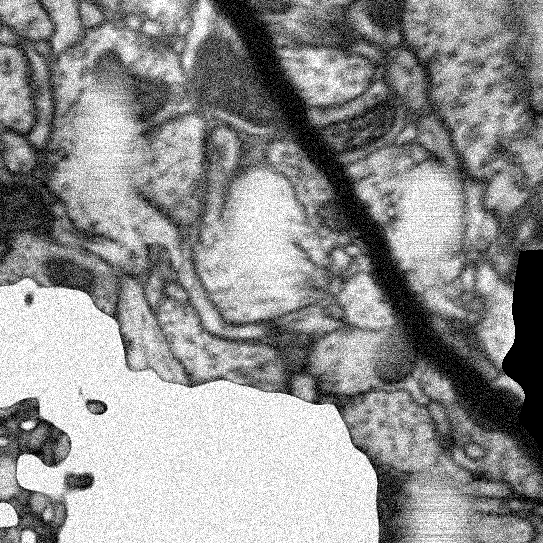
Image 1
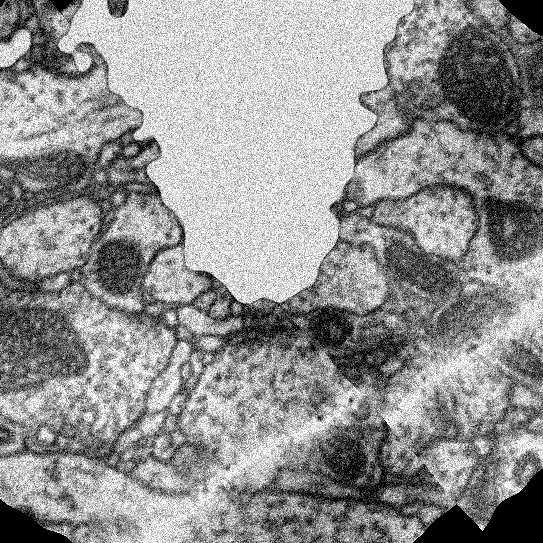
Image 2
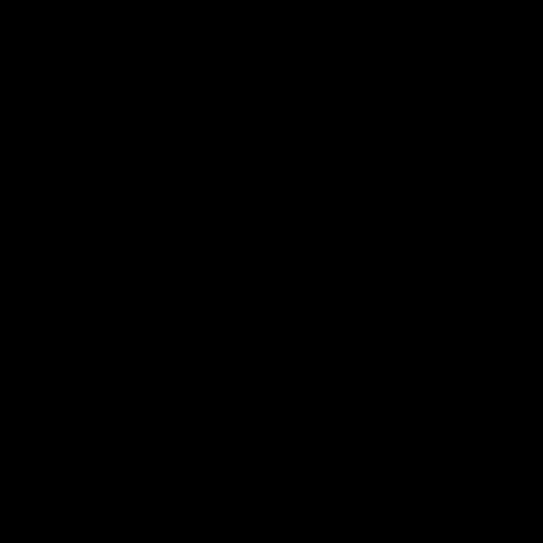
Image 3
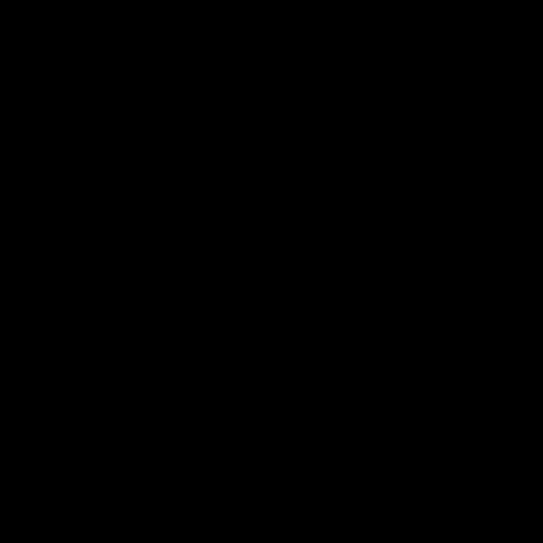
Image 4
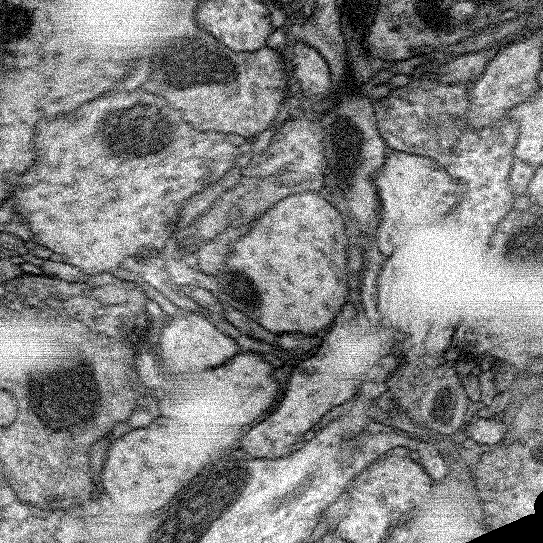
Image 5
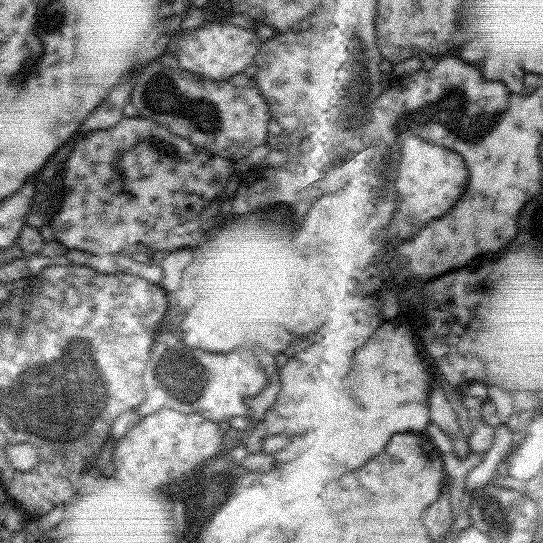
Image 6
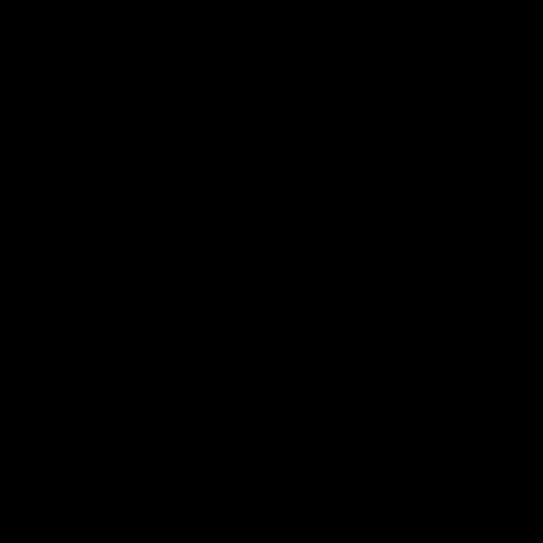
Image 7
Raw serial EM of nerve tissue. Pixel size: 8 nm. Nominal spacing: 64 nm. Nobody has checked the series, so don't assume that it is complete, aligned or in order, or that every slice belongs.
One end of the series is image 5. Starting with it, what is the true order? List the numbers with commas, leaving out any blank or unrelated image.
5, 2, 6, 1

